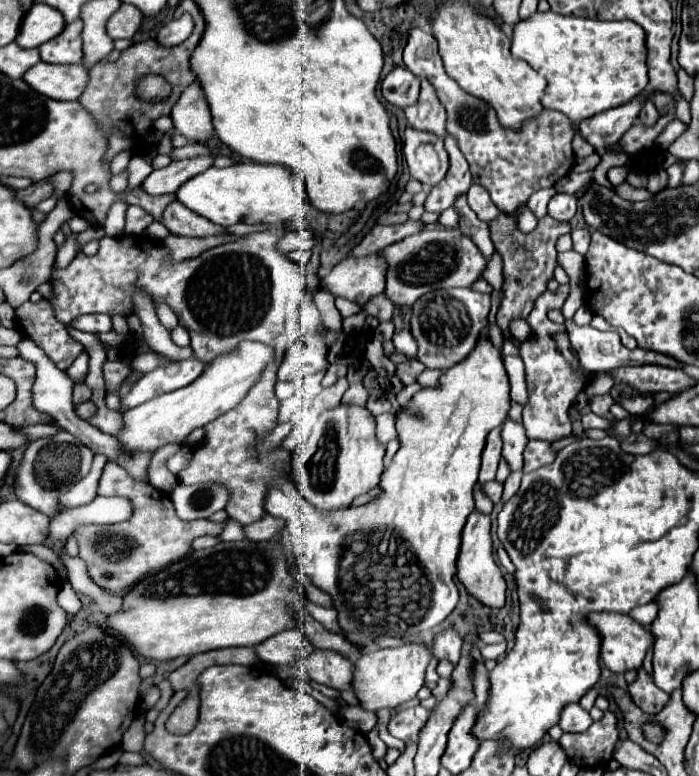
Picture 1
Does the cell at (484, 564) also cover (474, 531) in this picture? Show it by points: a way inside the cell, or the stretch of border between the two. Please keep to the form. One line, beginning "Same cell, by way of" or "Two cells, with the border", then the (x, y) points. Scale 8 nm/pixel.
Same cell, by way of (480, 546)

